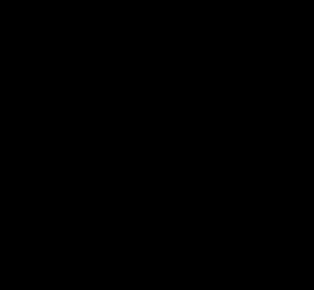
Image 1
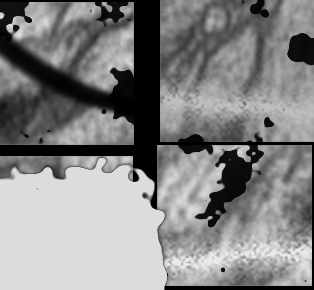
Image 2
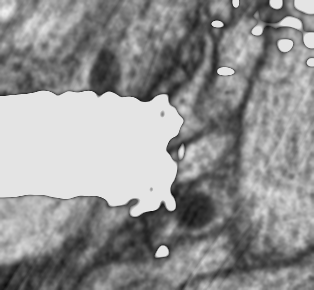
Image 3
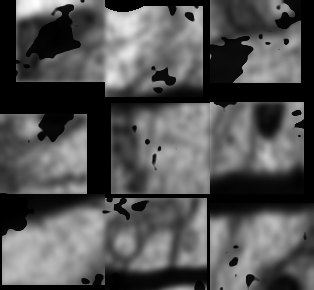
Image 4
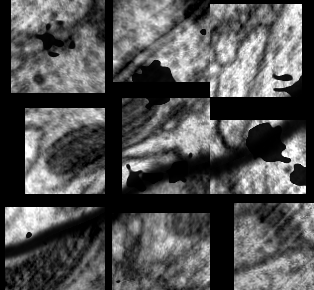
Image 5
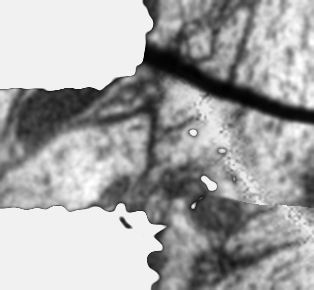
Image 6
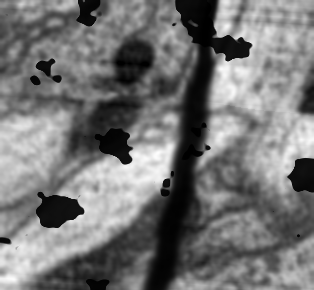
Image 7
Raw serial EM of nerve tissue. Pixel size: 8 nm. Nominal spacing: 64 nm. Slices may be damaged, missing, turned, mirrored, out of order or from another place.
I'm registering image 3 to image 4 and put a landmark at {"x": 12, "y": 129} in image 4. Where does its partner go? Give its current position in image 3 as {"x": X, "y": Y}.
{"x": 148, "y": 240}

